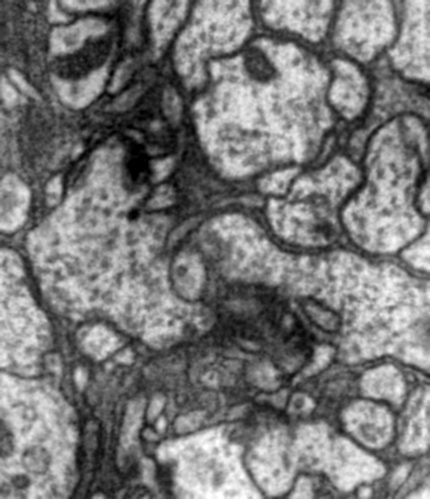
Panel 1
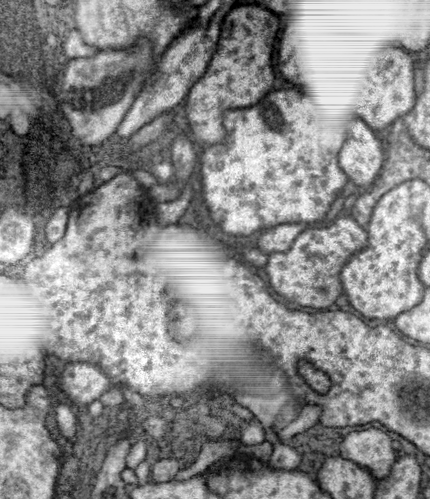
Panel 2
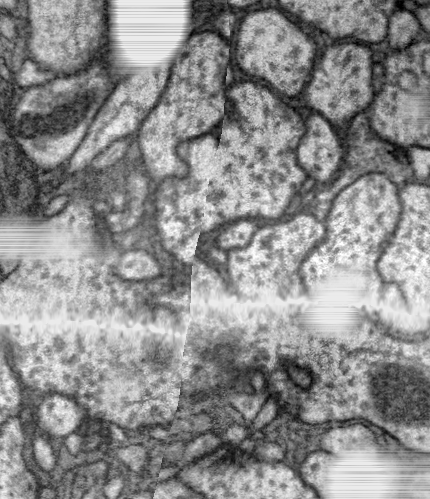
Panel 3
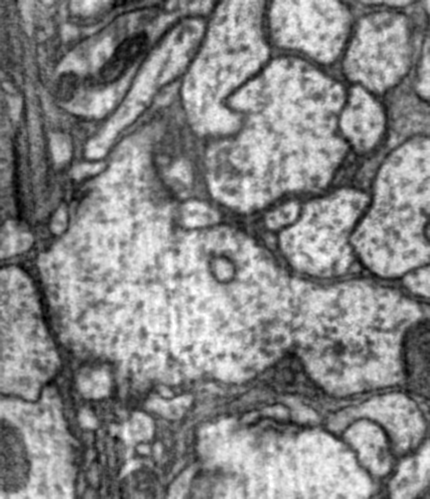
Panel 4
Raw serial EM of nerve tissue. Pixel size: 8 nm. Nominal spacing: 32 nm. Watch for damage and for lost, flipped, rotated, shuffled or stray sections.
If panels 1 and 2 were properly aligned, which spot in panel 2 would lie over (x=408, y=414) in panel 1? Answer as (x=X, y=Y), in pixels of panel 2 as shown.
(x=390, y=480)

